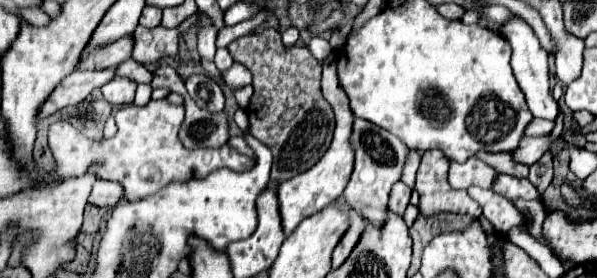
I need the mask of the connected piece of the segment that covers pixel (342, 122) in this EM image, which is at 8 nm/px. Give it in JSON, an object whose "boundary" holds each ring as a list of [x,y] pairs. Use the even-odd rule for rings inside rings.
{"boundary":[[[329,54],[323,62],[323,80],[321,80],[321,88],[323,88],[323,96],[325,100],[331,104],[333,112],[335,112],[335,120],[337,120],[337,128],[333,134],[333,142],[329,146],[329,150],[325,152],[325,156],[307,172],[297,174],[285,182],[281,182],[277,186],[277,200],[279,200],[279,214],[281,214],[281,226],[285,236],[289,236],[297,224],[303,218],[309,218],[311,214],[323,210],[325,206],[329,206],[335,198],[339,198],[349,182],[351,170],[353,170],[353,150],[349,146],[349,132],[351,132],[351,124],[353,124],[353,112],[349,110],[349,98],[345,98],[345,90],[341,90],[341,82],[337,82],[337,62],[335,62],[335,54]]]}

